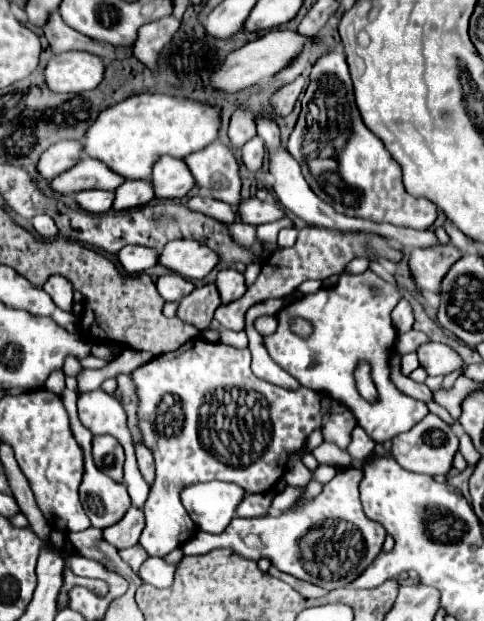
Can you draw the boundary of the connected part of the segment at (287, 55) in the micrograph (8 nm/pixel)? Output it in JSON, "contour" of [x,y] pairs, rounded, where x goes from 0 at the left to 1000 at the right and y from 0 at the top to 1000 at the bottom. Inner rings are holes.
{"contour":[[[558,48],[545,58],[529,61],[525,68],[512,68],[508,74],[488,81],[483,87],[471,87],[463,106],[438,122],[438,135],[463,148],[492,148],[492,145],[504,145],[512,138],[550,132],[562,122],[570,122],[579,113],[599,106],[599,100],[607,93],[616,93],[640,68],[645,68],[645,61],[632,61],[632,58],[603,52],[603,48]]]}

